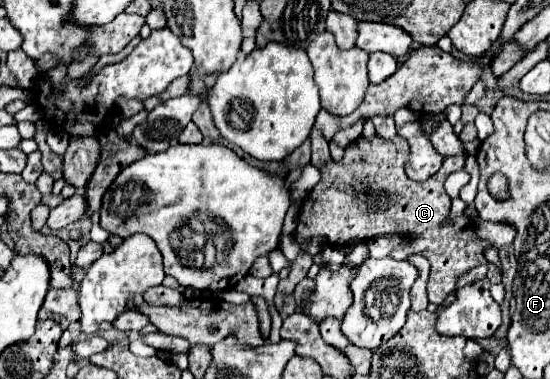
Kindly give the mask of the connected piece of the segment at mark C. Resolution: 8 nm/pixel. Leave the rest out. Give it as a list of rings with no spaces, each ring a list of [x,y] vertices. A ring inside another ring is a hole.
[[[314,129],[312,131],[312,163],[320,169],[322,179],[310,191],[300,207],[296,239],[306,241],[308,237],[326,237],[330,245],[346,245],[350,239],[370,239],[384,233],[398,233],[414,237],[412,245],[394,249],[390,257],[406,259],[410,253],[422,253],[430,261],[430,279],[428,279],[428,299],[434,305],[444,303],[444,299],[456,291],[458,277],[468,273],[472,267],[486,263],[482,251],[490,245],[484,239],[478,239],[474,229],[476,223],[462,217],[450,221],[450,197],[446,195],[444,181],[450,173],[464,167],[462,155],[446,157],[438,173],[422,183],[412,181],[404,167],[410,155],[408,143],[402,137],[394,141],[384,141],[382,137],[364,139],[358,137],[344,149],[342,161],[332,161],[326,139]]]

